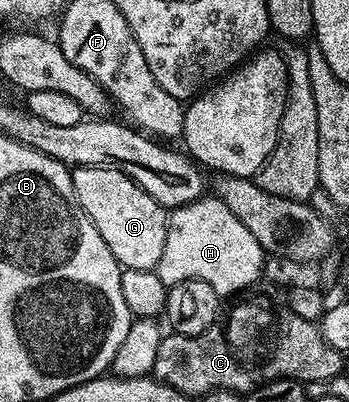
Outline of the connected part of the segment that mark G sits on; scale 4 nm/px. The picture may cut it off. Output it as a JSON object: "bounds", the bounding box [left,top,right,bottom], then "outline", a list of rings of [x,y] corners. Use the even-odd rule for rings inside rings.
{"bounds":[71,167,168,270],"outline":[[[71,167],[73,193],[77,193],[77,201],[81,209],[93,221],[97,233],[101,233],[101,241],[109,245],[109,253],[123,269],[156,270],[161,261],[161,253],[165,253],[165,237],[167,236],[168,212],[137,181],[130,179],[125,173],[108,167]]]}

